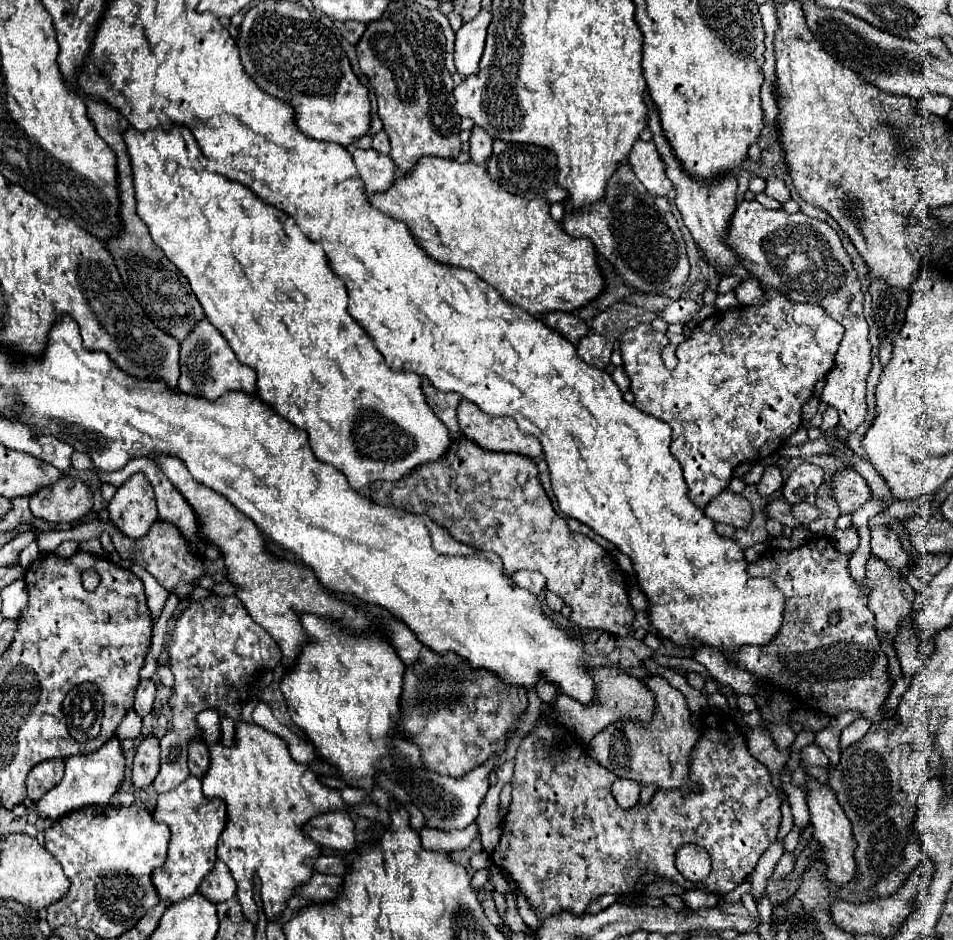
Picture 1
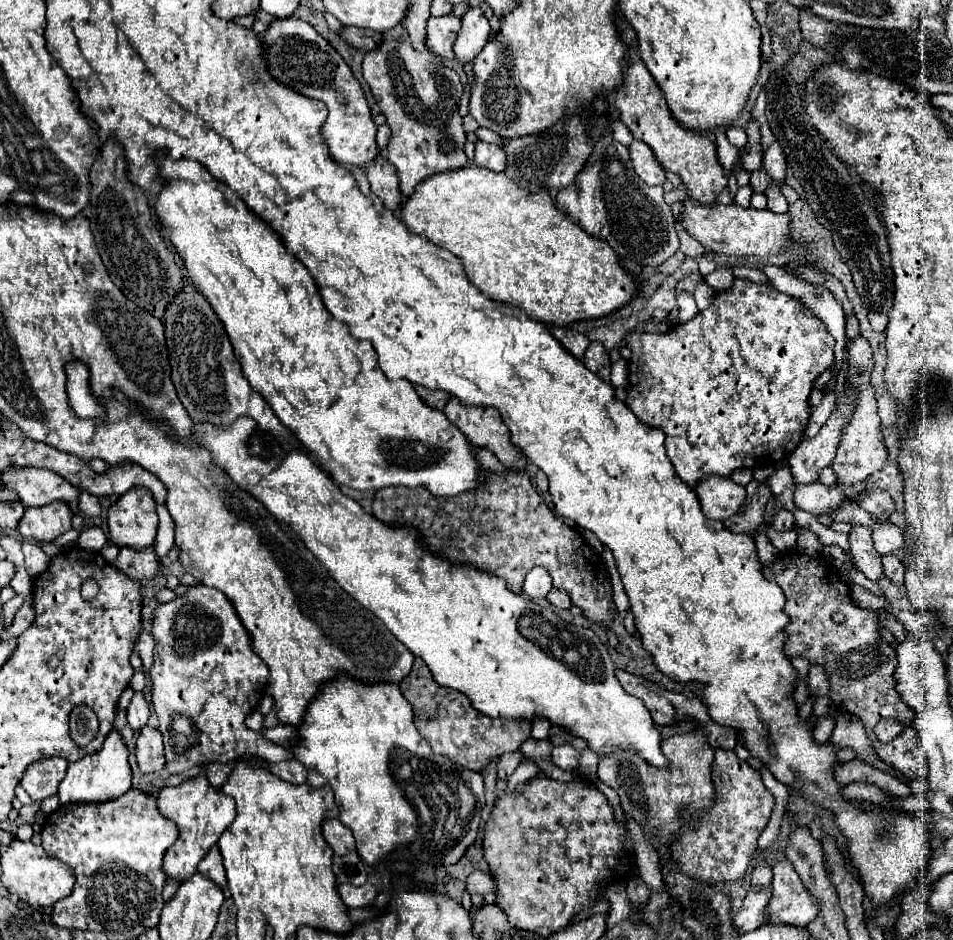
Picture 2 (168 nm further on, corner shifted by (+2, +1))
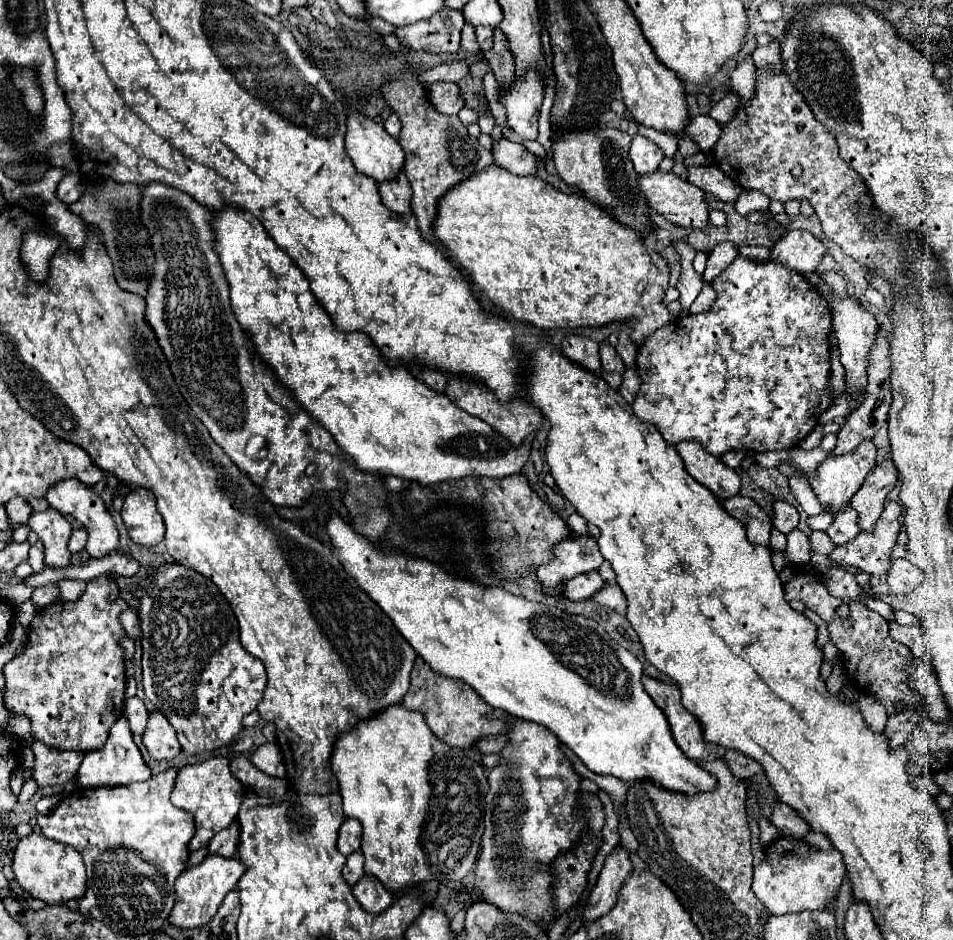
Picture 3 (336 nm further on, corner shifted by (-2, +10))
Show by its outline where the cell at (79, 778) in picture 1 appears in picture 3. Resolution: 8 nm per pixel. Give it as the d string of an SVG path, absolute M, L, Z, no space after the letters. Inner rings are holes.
M120 717L108 735L108 741L104 747L94 749L90 753L84 753L84 759L80 763L80 769L76 773L76 783L80 787L118 787L118 785L130 785L136 781L148 781L150 779L150 769L144 763L138 747L132 741L130 727L124 717Z

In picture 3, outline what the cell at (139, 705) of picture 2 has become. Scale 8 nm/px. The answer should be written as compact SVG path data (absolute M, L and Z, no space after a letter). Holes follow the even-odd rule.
M130 697L130 699L126 699L124 715L126 715L128 723L130 723L132 733L142 735L142 733L144 733L144 729L146 729L148 711L146 711L146 707L144 707L144 703L142 703L142 699L140 699L140 697Z

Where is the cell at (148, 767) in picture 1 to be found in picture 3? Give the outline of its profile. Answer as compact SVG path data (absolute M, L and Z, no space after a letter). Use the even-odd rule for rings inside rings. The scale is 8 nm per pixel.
M158 711L150 713L146 731L142 735L142 743L146 745L148 753L158 761L162 761L162 759L170 761L180 753L180 745L178 745L174 727Z

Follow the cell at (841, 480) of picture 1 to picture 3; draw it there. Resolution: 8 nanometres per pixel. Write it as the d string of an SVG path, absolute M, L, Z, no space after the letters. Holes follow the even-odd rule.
M886 501L884 515L874 525L872 533L862 533L852 541L834 547L828 555L830 561L852 565L868 571L870 575L884 575L890 567L890 553L896 545L896 537L900 531L900 505L896 501Z

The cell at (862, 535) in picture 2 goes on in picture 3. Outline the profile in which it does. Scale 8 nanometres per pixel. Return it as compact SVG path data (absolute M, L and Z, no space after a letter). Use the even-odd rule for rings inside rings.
M892 461L878 465L870 477L866 477L864 485L854 493L850 505L858 511L858 525L862 533L870 533L884 509L884 501L888 491L894 487L898 479L898 471Z

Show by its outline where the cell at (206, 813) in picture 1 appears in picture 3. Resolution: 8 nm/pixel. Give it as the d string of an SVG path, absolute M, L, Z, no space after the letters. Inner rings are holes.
M210 757L202 763L182 767L176 775L176 783L174 783L174 789L170 793L170 801L176 807L188 811L196 823L196 833L188 845L190 851L198 851L198 849L206 847L208 841L218 831L222 831L224 827L228 827L236 819L236 813L238 813L240 803L244 799L244 787L230 773L228 765L230 765L230 761L226 757Z

